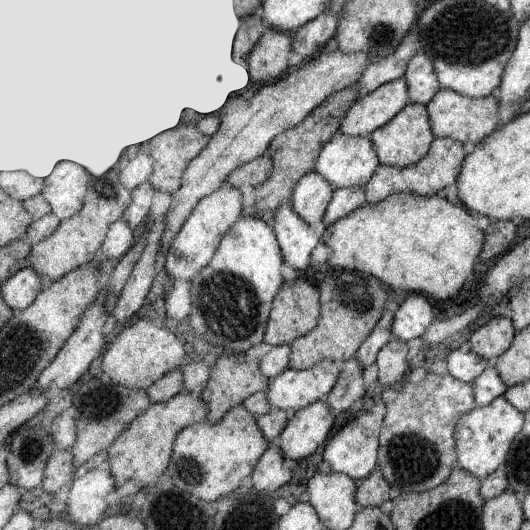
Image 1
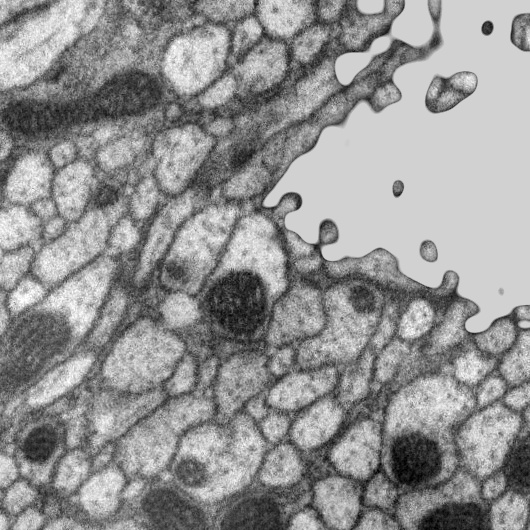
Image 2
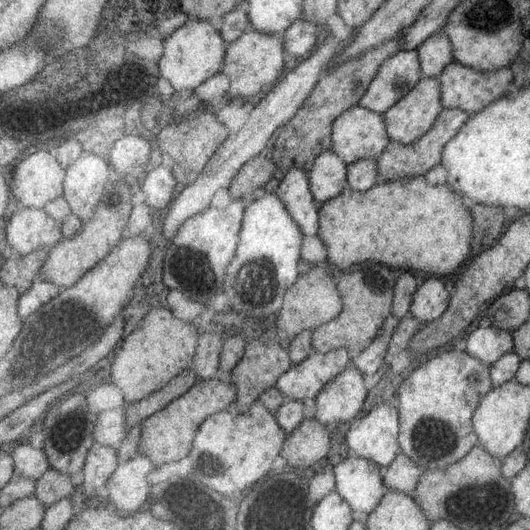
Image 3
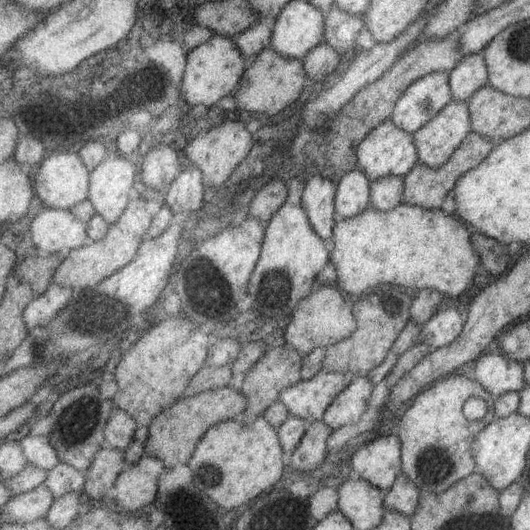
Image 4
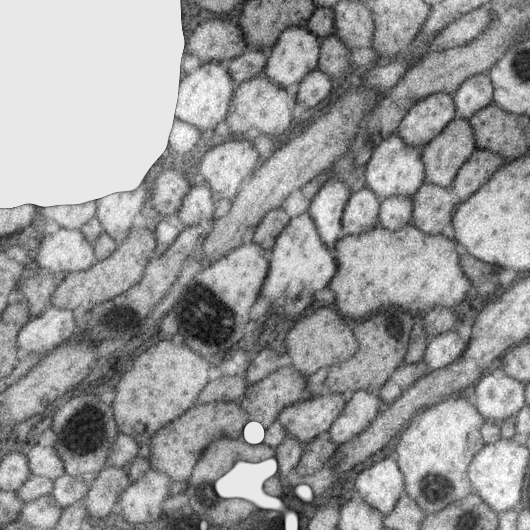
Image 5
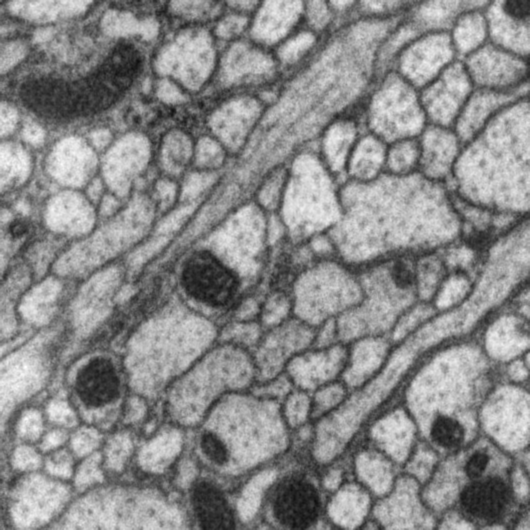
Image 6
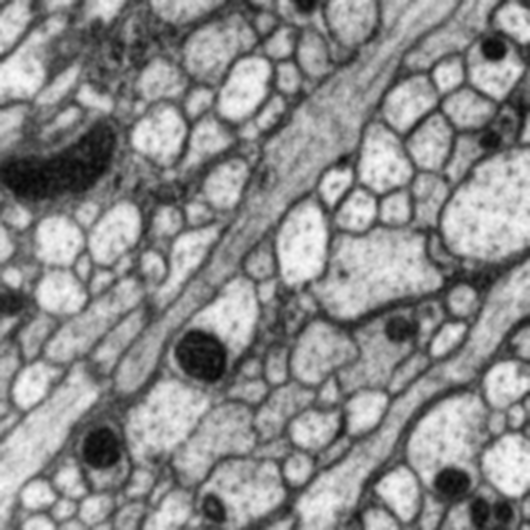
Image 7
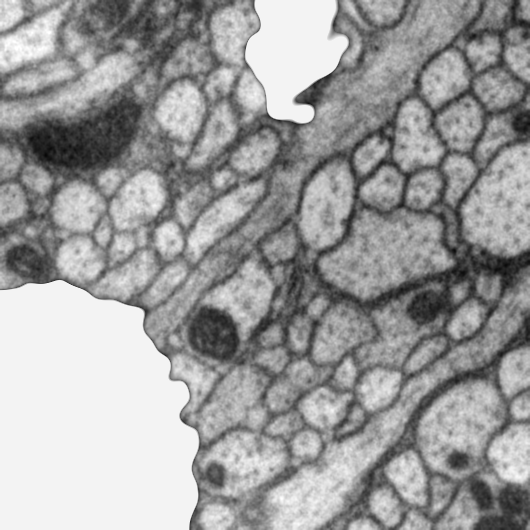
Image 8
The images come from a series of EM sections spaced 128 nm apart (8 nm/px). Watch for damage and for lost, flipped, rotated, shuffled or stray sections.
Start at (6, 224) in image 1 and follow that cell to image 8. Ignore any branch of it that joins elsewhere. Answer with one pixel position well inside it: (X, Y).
(79, 259)

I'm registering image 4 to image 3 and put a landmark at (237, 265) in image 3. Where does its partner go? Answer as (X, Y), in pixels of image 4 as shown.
(245, 276)

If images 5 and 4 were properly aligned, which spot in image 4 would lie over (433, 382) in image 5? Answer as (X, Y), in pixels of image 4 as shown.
(440, 362)

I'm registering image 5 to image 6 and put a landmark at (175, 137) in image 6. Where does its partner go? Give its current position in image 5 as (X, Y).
(183, 184)

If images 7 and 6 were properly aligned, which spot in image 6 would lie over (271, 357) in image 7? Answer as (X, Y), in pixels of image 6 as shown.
(284, 298)

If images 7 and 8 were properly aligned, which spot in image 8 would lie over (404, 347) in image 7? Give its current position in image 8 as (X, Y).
(413, 328)

